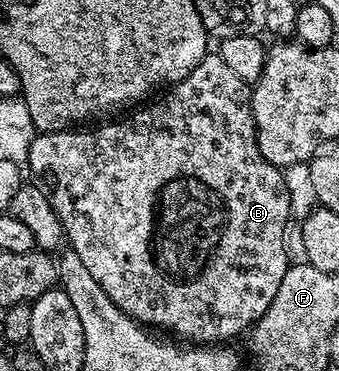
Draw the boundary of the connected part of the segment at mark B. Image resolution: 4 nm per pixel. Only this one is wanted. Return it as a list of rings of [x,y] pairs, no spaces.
[[[208,53],[197,65],[197,69],[189,73],[189,77],[174,84],[167,93],[167,99],[160,103],[148,102],[123,117],[128,119],[104,122],[96,126],[99,127],[96,131],[68,129],[36,134],[31,140],[26,166],[32,167],[39,175],[52,175],[55,178],[55,188],[50,188],[49,194],[51,202],[55,204],[55,212],[63,222],[66,242],[70,250],[81,257],[81,262],[85,264],[85,269],[89,269],[93,281],[97,281],[97,285],[101,285],[101,289],[109,293],[109,299],[119,309],[148,329],[172,331],[176,340],[186,341],[191,345],[217,345],[222,341],[231,341],[227,339],[241,334],[243,330],[244,334],[254,327],[255,322],[269,309],[269,305],[273,305],[277,289],[281,289],[281,280],[285,278],[289,266],[287,222],[292,222],[293,219],[290,194],[287,192],[284,172],[271,164],[259,148],[248,84],[243,83],[237,73],[231,72],[229,65],[221,61],[218,53]]]

